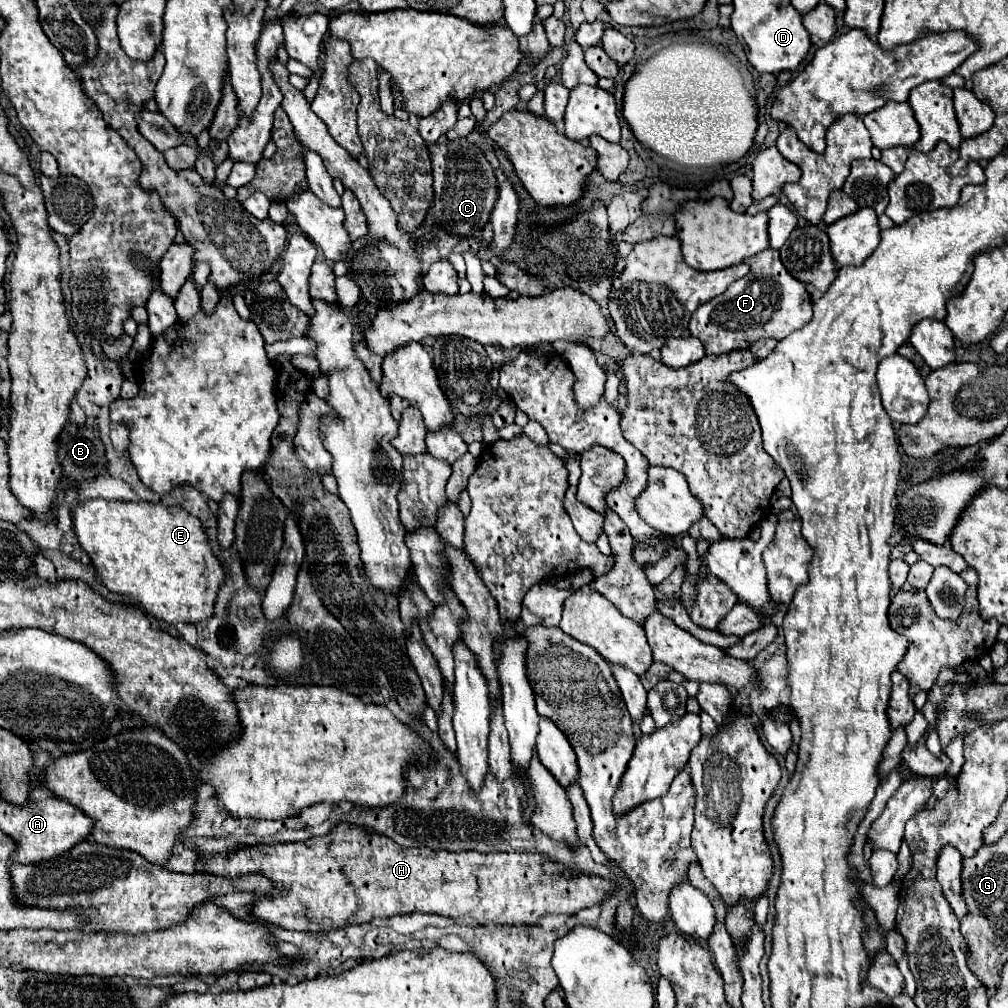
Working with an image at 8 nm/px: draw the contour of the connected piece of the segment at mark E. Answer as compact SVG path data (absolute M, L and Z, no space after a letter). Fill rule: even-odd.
M80 499L72 513L76 539L88 553L100 581L118 595L132 597L152 617L166 623L196 623L212 617L212 605L220 585L224 583L224 569L212 555L200 519L180 507L164 507L150 501L116 501L116 499Z

